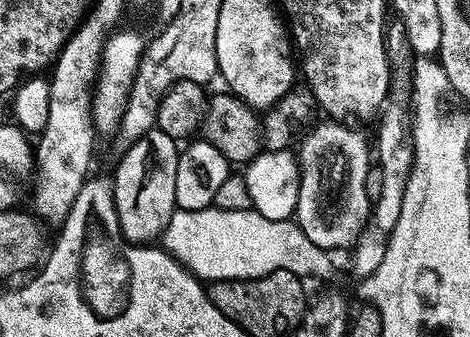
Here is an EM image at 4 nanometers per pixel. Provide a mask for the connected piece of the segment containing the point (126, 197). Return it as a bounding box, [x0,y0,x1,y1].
[114,127,182,243]

